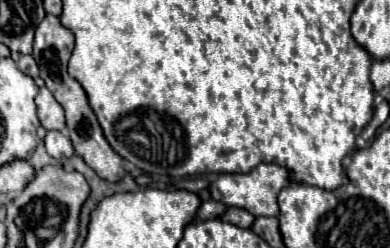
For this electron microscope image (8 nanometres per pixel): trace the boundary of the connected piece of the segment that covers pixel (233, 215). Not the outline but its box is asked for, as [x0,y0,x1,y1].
[222,207,254,227]

